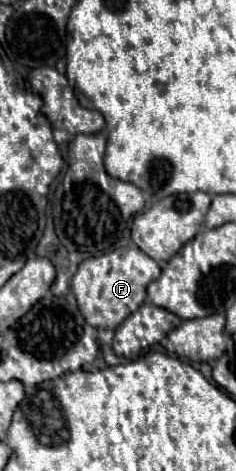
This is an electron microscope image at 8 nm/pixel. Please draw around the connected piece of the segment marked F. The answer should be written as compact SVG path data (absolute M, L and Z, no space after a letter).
M118 248L98 258L88 258L80 262L70 288L78 300L78 308L86 322L94 328L114 330L122 320L136 312L146 298L148 282L160 276L160 266L148 258L140 248Z

